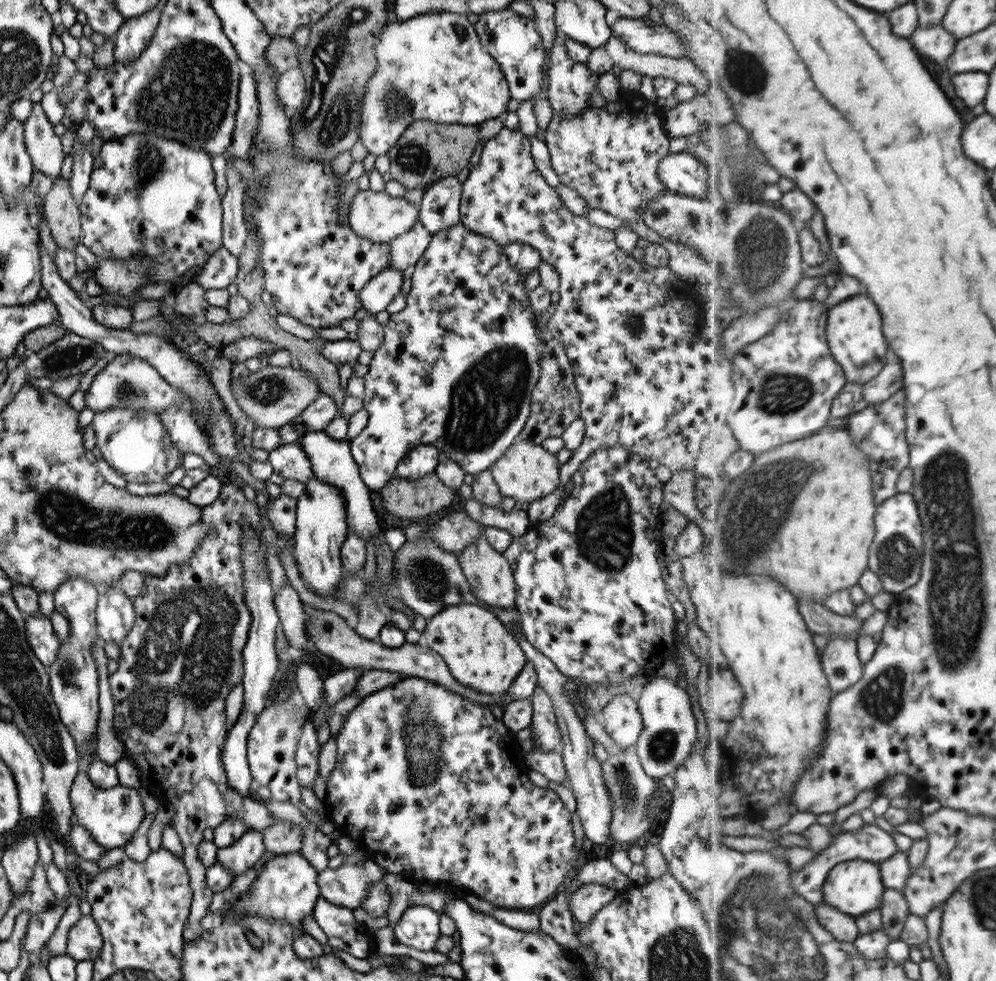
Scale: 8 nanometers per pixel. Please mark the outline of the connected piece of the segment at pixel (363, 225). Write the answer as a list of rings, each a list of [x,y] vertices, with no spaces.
[[[359,191],[349,206],[349,225],[352,230],[366,240],[388,243],[401,234],[408,232],[419,220],[419,208],[404,197],[392,197],[388,193]]]

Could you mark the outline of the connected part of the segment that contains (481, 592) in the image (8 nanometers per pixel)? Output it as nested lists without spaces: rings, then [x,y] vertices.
[[[484,534],[476,537],[469,545],[465,546],[465,549],[456,554],[459,565],[462,567],[462,572],[476,600],[480,600],[488,606],[494,606],[494,608],[517,610],[517,587],[513,570],[504,555],[496,551],[488,542]]]

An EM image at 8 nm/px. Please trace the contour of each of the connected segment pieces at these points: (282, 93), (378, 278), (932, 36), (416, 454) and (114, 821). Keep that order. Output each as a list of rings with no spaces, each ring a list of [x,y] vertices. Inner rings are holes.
[[[301,66],[288,69],[281,74],[277,82],[277,93],[280,106],[286,110],[286,116],[291,118],[305,97],[305,78]]]
[[[386,269],[373,276],[359,294],[363,308],[375,316],[387,310],[387,306],[401,292],[403,278],[404,271],[400,269]]]
[[[944,24],[919,26],[918,32],[914,33],[911,40],[924,56],[930,56],[932,60],[942,62],[944,66],[957,52],[957,44],[960,41]]]
[[[420,445],[406,453],[399,461],[395,474],[404,479],[418,480],[435,472],[435,468],[443,459],[442,452],[432,445]]]
[[[82,766],[74,777],[69,797],[76,821],[86,827],[93,839],[106,851],[124,847],[126,842],[132,840],[134,832],[140,828],[140,824],[147,816],[136,789],[120,784],[108,789],[98,788],[92,784]]]

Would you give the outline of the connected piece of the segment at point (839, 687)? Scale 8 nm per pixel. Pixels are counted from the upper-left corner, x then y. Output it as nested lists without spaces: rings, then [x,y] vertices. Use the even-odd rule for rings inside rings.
[[[833,636],[825,649],[823,663],[836,695],[850,690],[865,678],[866,668],[860,660],[856,639]]]

